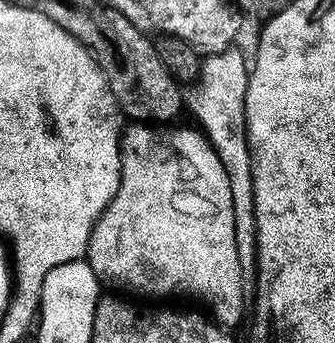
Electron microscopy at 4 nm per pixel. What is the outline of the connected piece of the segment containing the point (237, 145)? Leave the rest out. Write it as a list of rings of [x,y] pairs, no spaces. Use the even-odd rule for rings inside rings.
[[[231,47],[222,53],[209,54],[202,62],[202,71],[197,84],[202,85],[206,96],[206,125],[204,132],[210,138],[228,171],[228,184],[232,187],[232,215],[236,222],[236,255],[240,259],[243,278],[250,279],[256,273],[256,219],[254,218],[254,184],[252,171],[254,163],[250,139],[246,136],[246,92],[252,69],[248,57]]]

